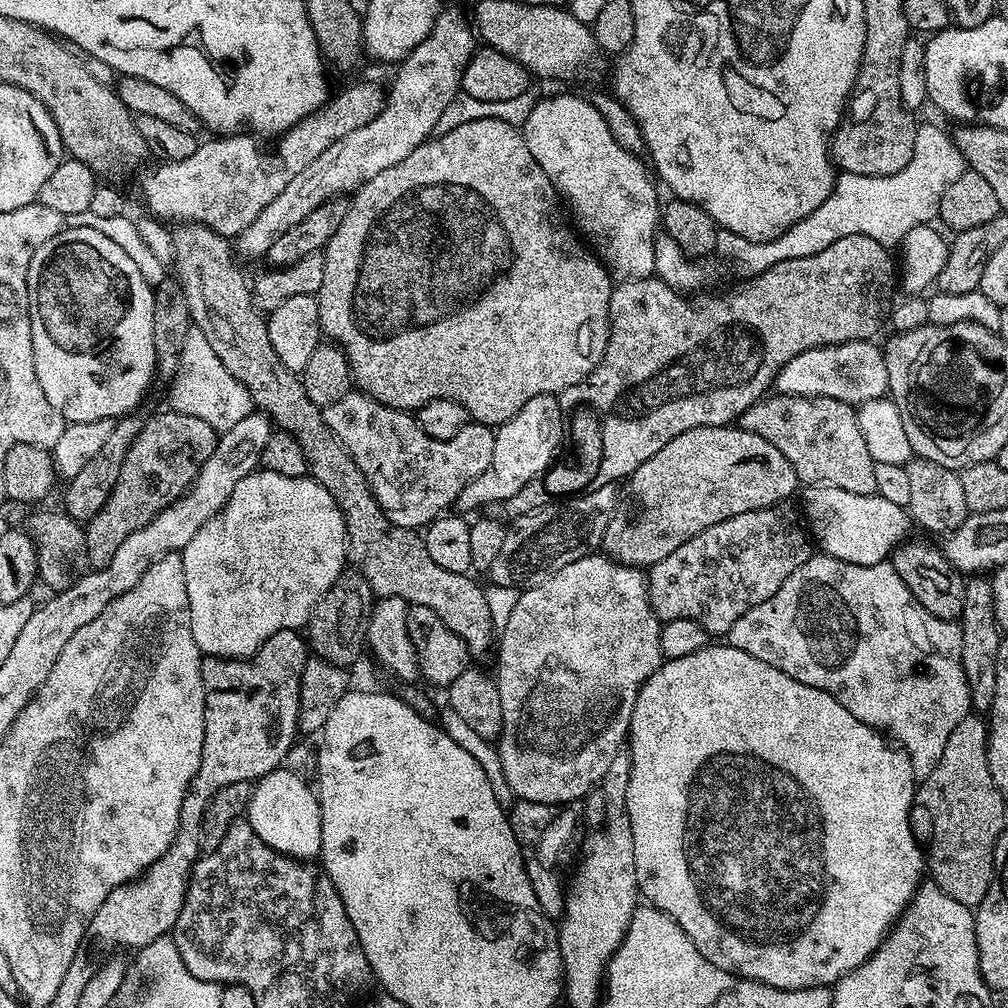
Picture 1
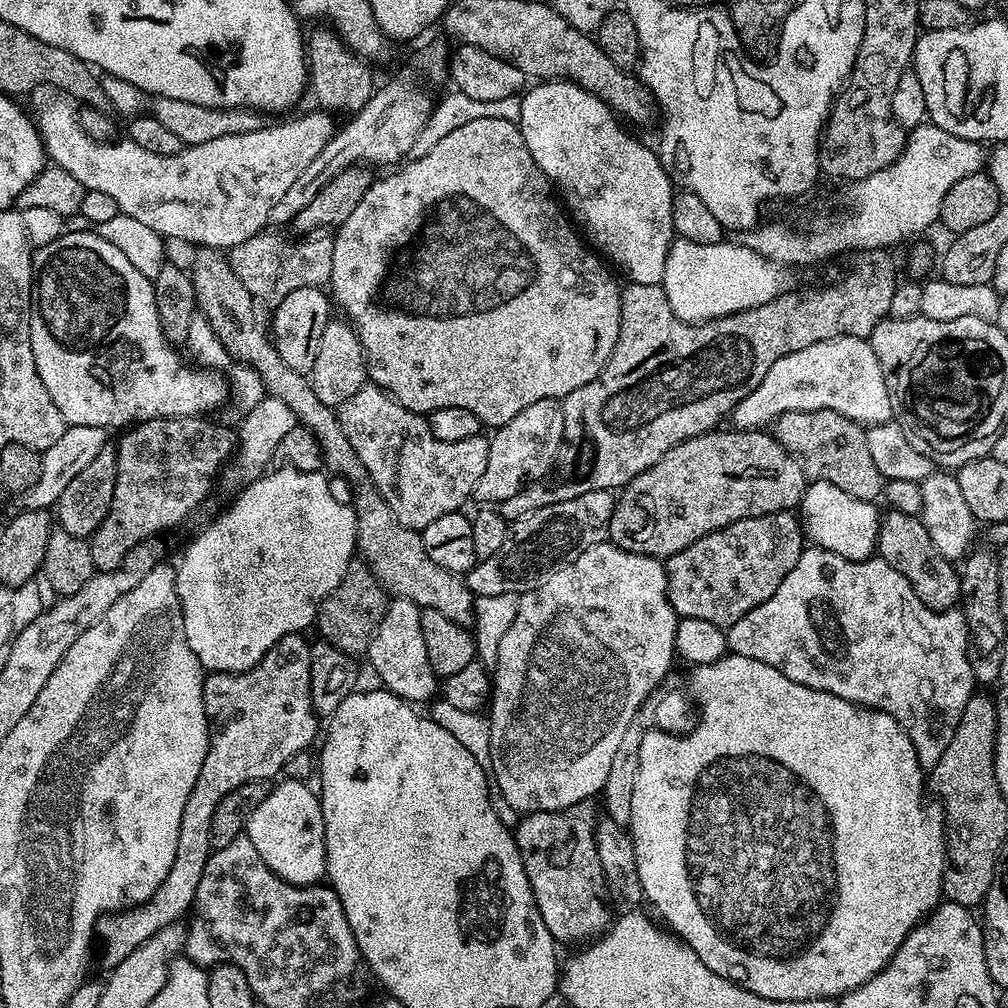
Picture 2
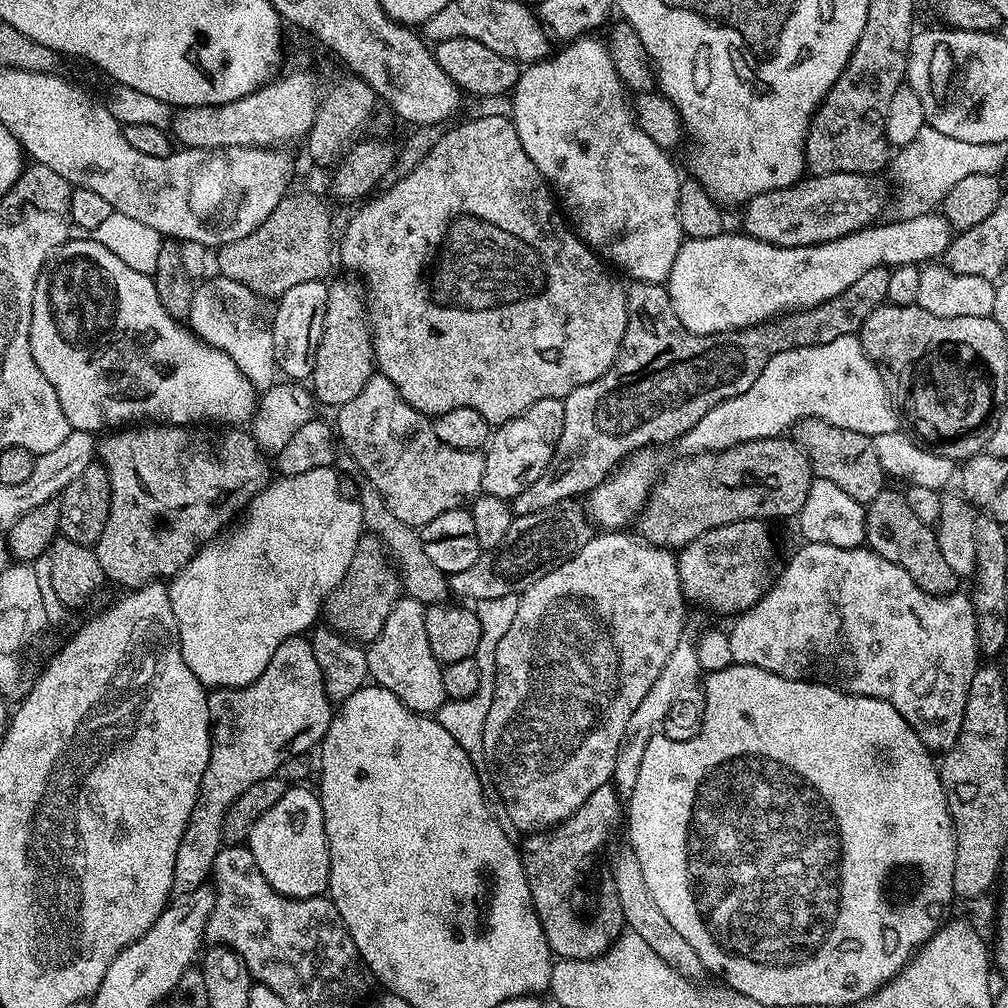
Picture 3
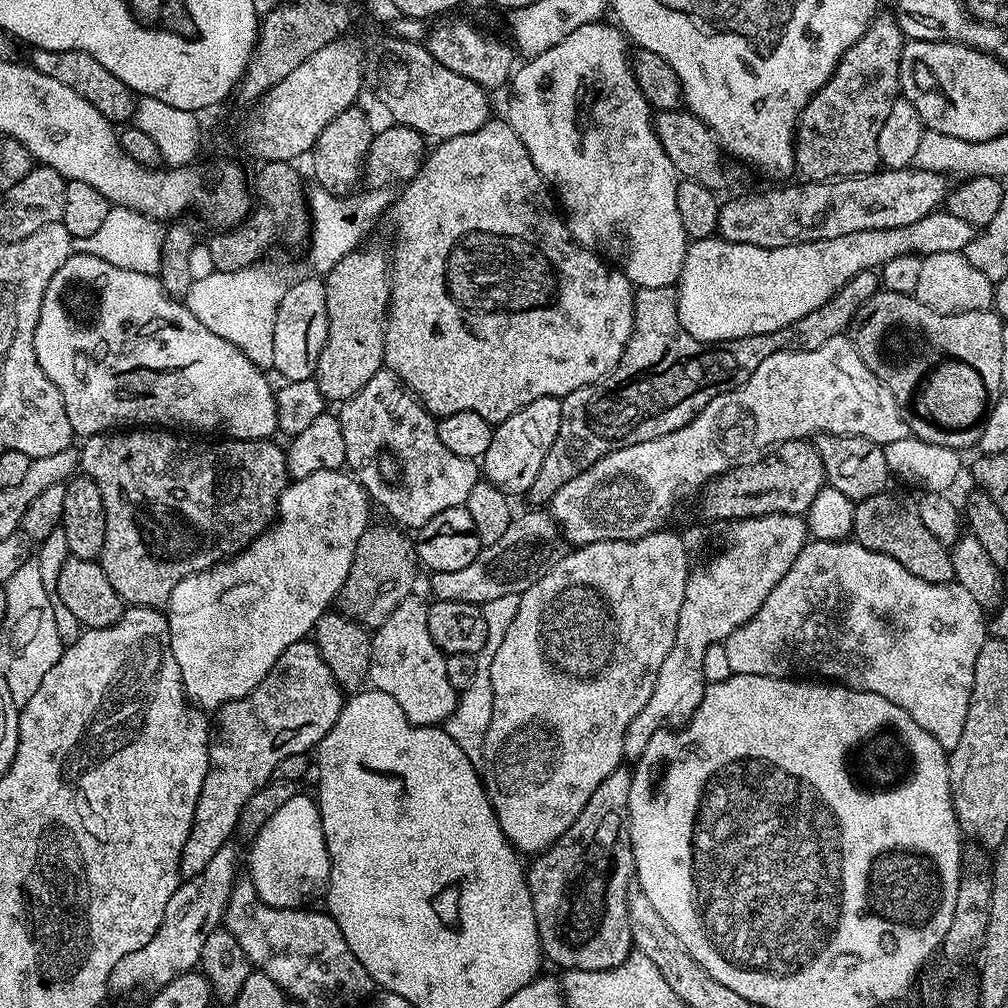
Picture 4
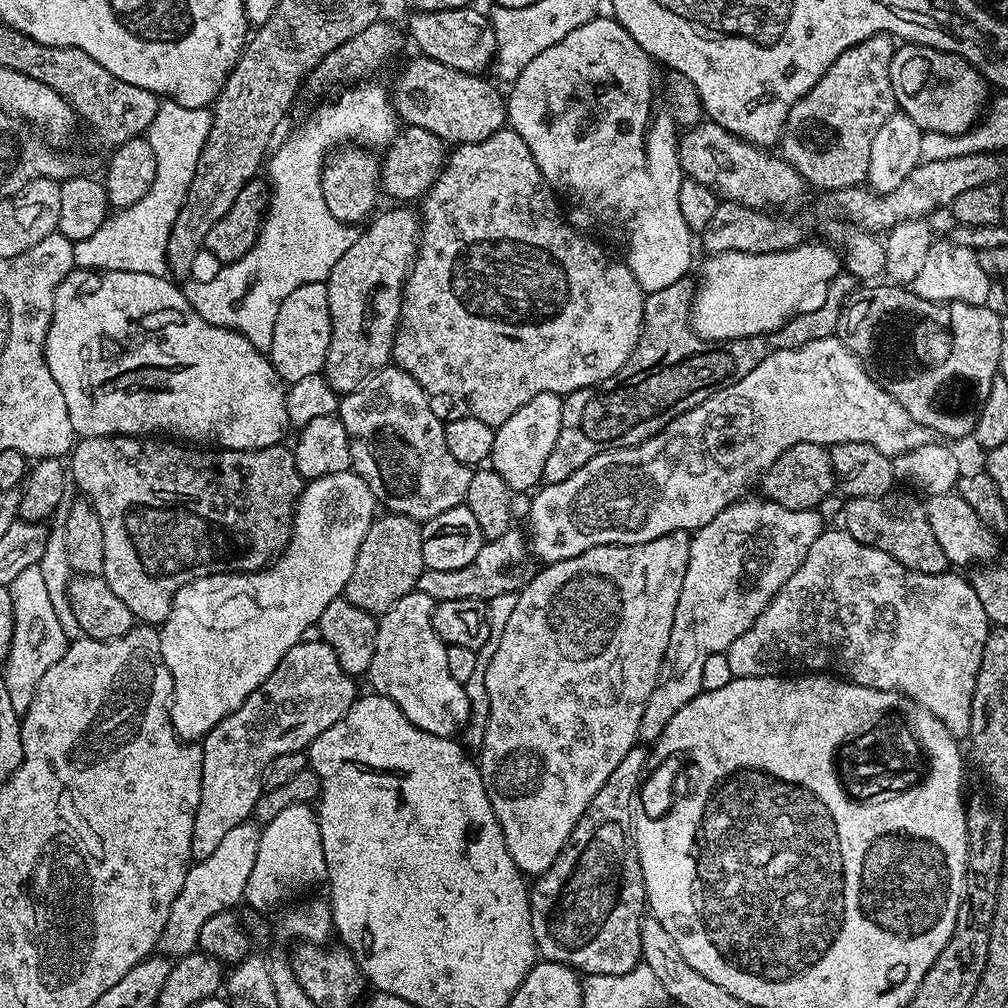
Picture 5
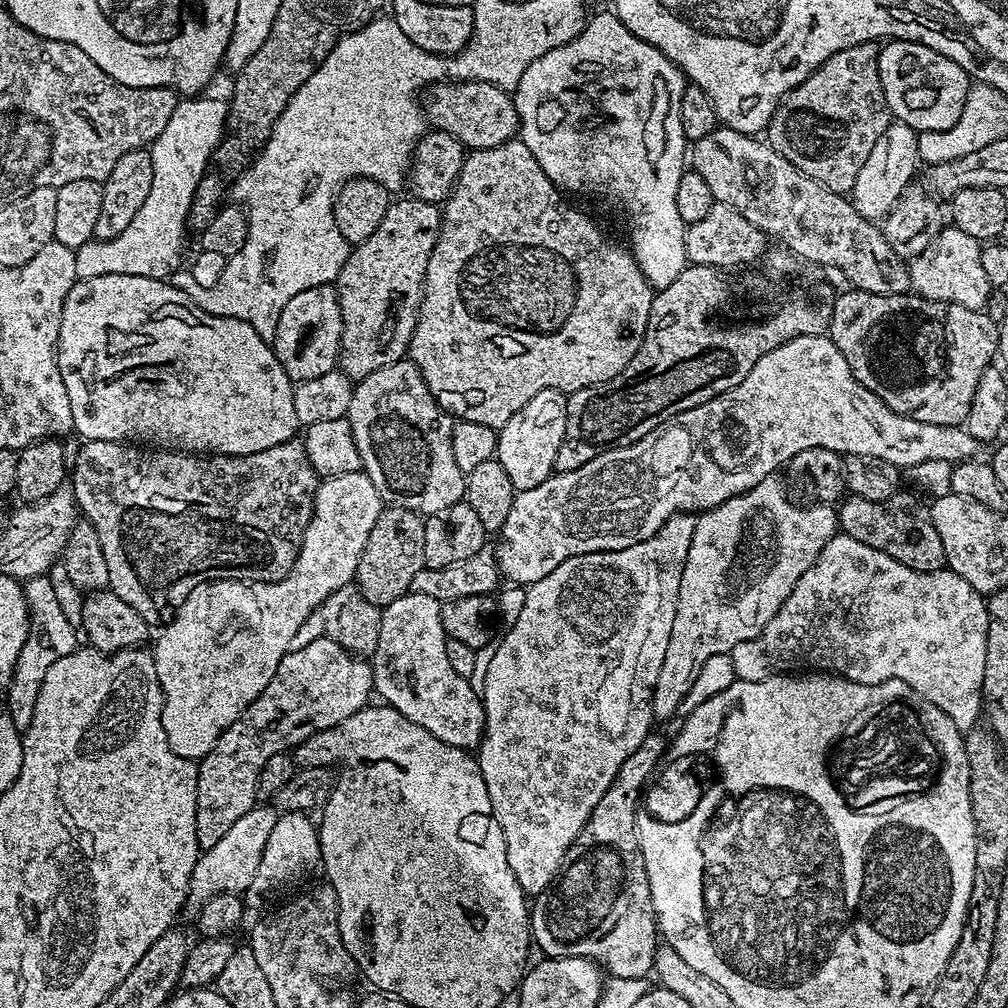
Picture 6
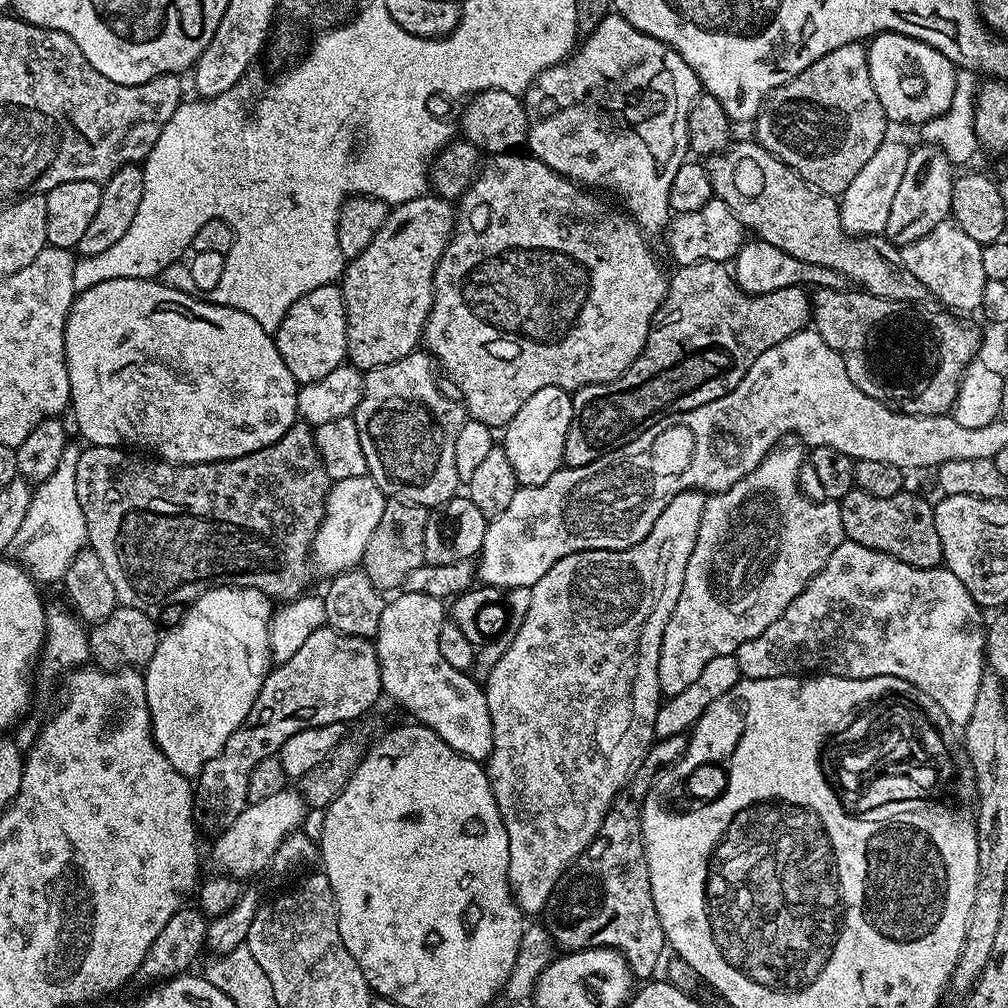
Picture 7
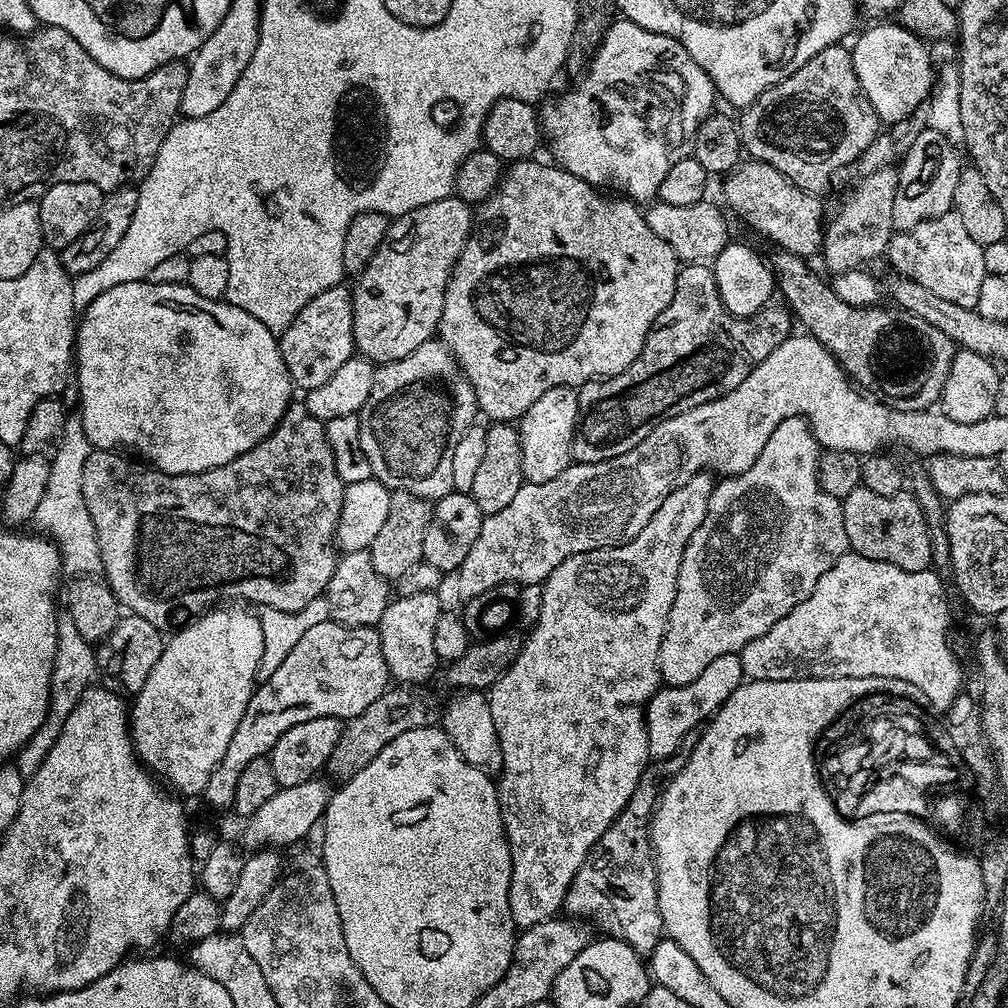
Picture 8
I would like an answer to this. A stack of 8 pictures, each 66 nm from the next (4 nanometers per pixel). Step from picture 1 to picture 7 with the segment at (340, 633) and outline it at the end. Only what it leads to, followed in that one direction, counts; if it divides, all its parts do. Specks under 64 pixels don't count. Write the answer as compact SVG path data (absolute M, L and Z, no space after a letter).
M389 499L384 505L382 519L374 526L374 534L370 534L370 542L366 542L362 570L379 588L381 593L388 594L403 585L406 574L410 570L418 570L424 563L424 547L426 546L426 522L429 509L419 508L405 500Z

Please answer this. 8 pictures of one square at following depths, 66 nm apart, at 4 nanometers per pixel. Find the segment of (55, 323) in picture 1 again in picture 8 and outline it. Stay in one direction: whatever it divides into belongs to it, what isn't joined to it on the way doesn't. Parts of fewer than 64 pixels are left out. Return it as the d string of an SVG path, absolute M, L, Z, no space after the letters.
M147 279L126 282L122 286L114 286L88 308L83 309L76 330L76 347L74 349L74 384L80 387L80 407L82 426L86 430L86 438L96 450L128 450L133 448L145 456L151 467L171 476L182 474L198 474L218 466L226 466L234 458L246 454L258 442L262 442L278 426L282 414L286 414L288 405L293 403L294 385L286 370L286 362L282 362L282 350L277 333L271 332L254 314L246 314L246 310L238 310L238 306L228 303L227 299L211 300L202 298L194 289L182 284L154 284Z

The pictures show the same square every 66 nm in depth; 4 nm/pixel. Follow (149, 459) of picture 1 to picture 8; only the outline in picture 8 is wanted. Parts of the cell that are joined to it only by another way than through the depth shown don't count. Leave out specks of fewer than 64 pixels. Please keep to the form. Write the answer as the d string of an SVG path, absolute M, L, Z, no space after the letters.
M293 402L288 405L286 414L282 414L278 426L270 435L262 442L258 442L258 446L246 450L246 454L226 462L226 466L181 476L171 476L143 463L131 464L124 457L127 455L116 450L94 450L90 458L86 458L86 467L82 470L82 498L86 498L86 510L90 510L94 530L98 534L98 550L104 563L103 575L121 605L131 615L146 618L146 622L150 622L155 628L167 630L172 624L172 619L179 612L199 614L207 612L209 608L221 602L247 602L249 605L256 604L252 606L260 608L297 612L310 606L314 598L325 595L338 559L338 548L334 541L346 486L342 478L338 478L338 470L334 470L334 454L330 454L330 444L326 442L324 426L325 421L314 418L314 414L306 410L303 402Z

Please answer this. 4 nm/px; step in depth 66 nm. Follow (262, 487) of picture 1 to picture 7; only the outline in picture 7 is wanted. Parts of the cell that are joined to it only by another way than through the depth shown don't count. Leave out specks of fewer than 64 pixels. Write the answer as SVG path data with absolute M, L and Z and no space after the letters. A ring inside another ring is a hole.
M369 475L335 481L328 490L324 517L312 543L311 567L315 571L317 568L325 578L334 577L340 572L353 571L364 559L366 542L370 542L374 526L378 526L382 519L385 503L384 492ZM224 584L221 588L206 589L195 602L187 605L183 612L184 617L169 632L165 631L161 635L158 646L154 650L154 658L150 658L150 662L143 669L143 673L144 685L146 686L146 702L152 719L152 737L156 739L156 745L162 750L164 757L174 766L174 770L178 770L183 776L195 778L206 766L206 762L210 762L210 758L217 756L222 750L222 746L226 746L230 734L234 734L234 730L238 730L238 726L242 726L246 714L250 714L250 710L262 690L264 680L273 667L270 634L272 633L274 604L265 592L257 588L232 588L229 584Z

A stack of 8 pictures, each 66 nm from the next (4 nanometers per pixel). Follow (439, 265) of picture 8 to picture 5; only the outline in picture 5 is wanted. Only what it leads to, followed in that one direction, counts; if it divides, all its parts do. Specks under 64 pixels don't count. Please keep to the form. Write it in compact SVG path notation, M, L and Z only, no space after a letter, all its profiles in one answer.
M392 206L367 221L365 232L334 262L328 279L330 298L330 350L323 375L337 394L358 390L375 372L389 367L400 311L404 301L404 281L420 247L421 219L408 206Z

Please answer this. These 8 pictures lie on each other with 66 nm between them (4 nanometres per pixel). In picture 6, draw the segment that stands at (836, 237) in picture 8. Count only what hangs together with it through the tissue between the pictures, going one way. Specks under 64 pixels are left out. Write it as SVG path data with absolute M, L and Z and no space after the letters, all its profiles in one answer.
M899 122L889 124L882 138L878 138L874 150L870 150L870 158L866 158L858 174L858 182L854 182L852 187L850 199L858 214L873 222L883 221L888 211L900 201L900 195L908 191L913 183L912 175L916 172L916 164L920 163L916 131Z

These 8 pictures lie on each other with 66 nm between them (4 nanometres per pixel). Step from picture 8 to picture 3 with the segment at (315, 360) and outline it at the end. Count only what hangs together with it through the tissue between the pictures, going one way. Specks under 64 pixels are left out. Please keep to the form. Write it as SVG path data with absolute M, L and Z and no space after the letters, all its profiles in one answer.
M324 280L302 282L286 290L276 301L276 313L270 319L270 331L274 342L274 358L277 369L284 372L289 381L304 382L314 370L314 358L318 355L318 342L322 342L322 326L326 322L326 294L328 284Z

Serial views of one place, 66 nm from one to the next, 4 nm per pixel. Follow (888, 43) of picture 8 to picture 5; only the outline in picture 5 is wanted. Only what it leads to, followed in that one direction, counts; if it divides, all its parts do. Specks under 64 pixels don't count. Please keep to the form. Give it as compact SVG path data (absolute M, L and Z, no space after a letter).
M904 42L897 47L890 62L890 82L894 86L897 109L914 118L924 132L956 136L968 131L977 123L989 99L989 85L973 64L952 52L940 52L924 44Z

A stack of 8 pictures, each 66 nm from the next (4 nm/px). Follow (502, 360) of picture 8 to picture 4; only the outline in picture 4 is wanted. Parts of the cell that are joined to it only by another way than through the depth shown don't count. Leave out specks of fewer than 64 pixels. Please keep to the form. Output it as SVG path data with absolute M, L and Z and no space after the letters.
M490 118L485 124L478 126L478 130L472 130L470 134L458 134L449 140L439 141L435 147L436 149L433 152L431 149L427 153L424 165L420 168L420 173L399 189L400 197L393 202L392 208L390 204L392 232L396 235L396 241L392 244L392 252L390 251L392 293L388 299L388 318L384 321L384 368L389 372L393 372L409 390L415 392L417 400L424 405L425 410L432 413L433 417L439 418L450 414L458 414L458 410L474 410L474 414L482 414L482 418L486 418L486 422L490 422L494 426L502 423L506 418L510 418L510 414L522 410L522 406L530 406L530 402L534 402L538 398L546 398L547 396L563 398L574 390L585 388L588 384L598 382L602 377L612 373L616 368L616 364L622 358L624 347L628 345L628 340L632 337L632 323L636 320L634 318L634 285L622 271L609 266L597 253L591 252L588 248L583 248L568 233L568 225L565 217L558 211L558 204L550 191L550 185L547 180L542 178L542 174L538 174L538 166L534 166L534 162L530 162L530 154L526 154L526 146L522 146L522 138L518 138L518 134L514 134L514 130L508 125L507 119L500 118L500 120L496 120L496 118Z

